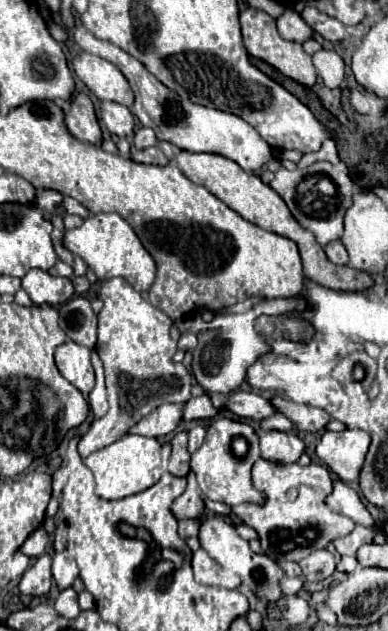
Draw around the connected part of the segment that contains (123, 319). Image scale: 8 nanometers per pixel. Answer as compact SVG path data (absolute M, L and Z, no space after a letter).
M110 278L102 282L100 298L104 302L102 312L98 314L98 342L96 352L104 364L106 370L106 390L108 390L108 404L110 410L106 416L96 418L90 426L90 430L80 438L78 442L78 454L84 460L88 454L120 440L130 432L130 426L136 426L146 414L150 414L154 408L166 402L186 402L190 398L190 384L192 374L184 364L176 364L172 356L176 354L176 342L170 338L172 320L158 308L154 308L150 302L146 302L124 278Z

